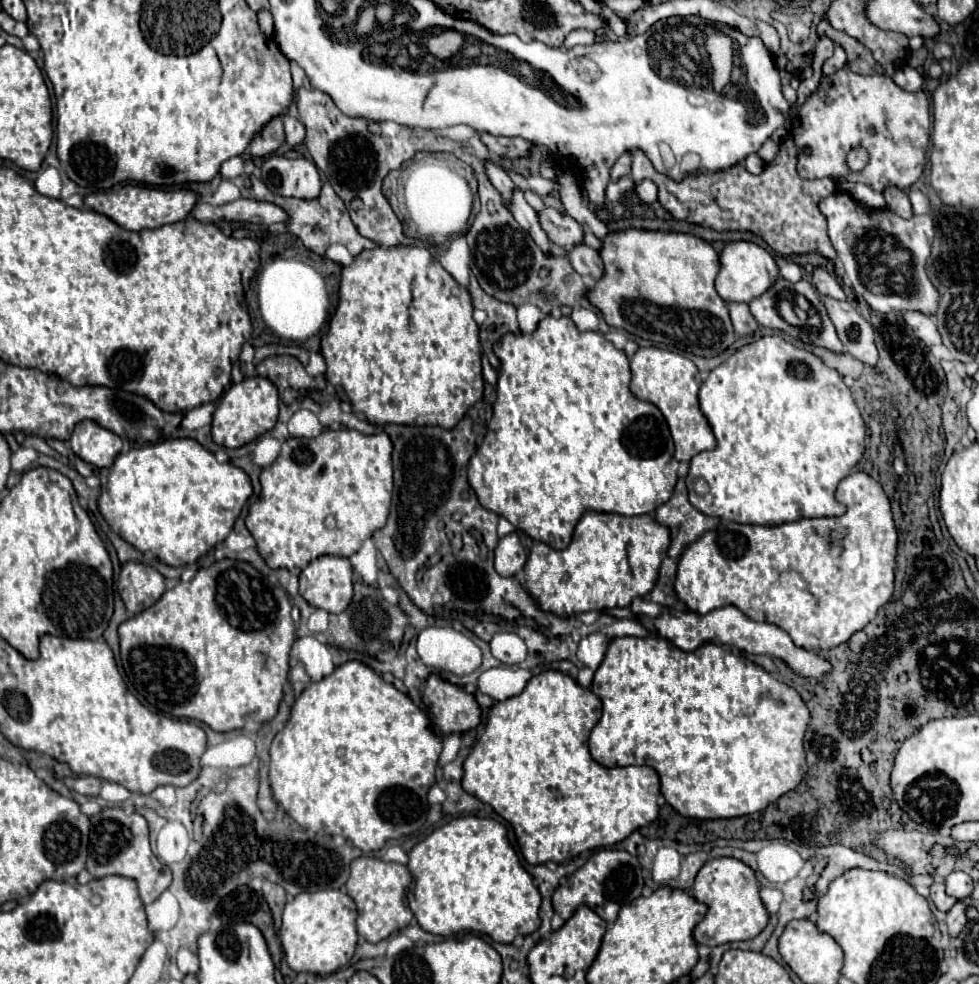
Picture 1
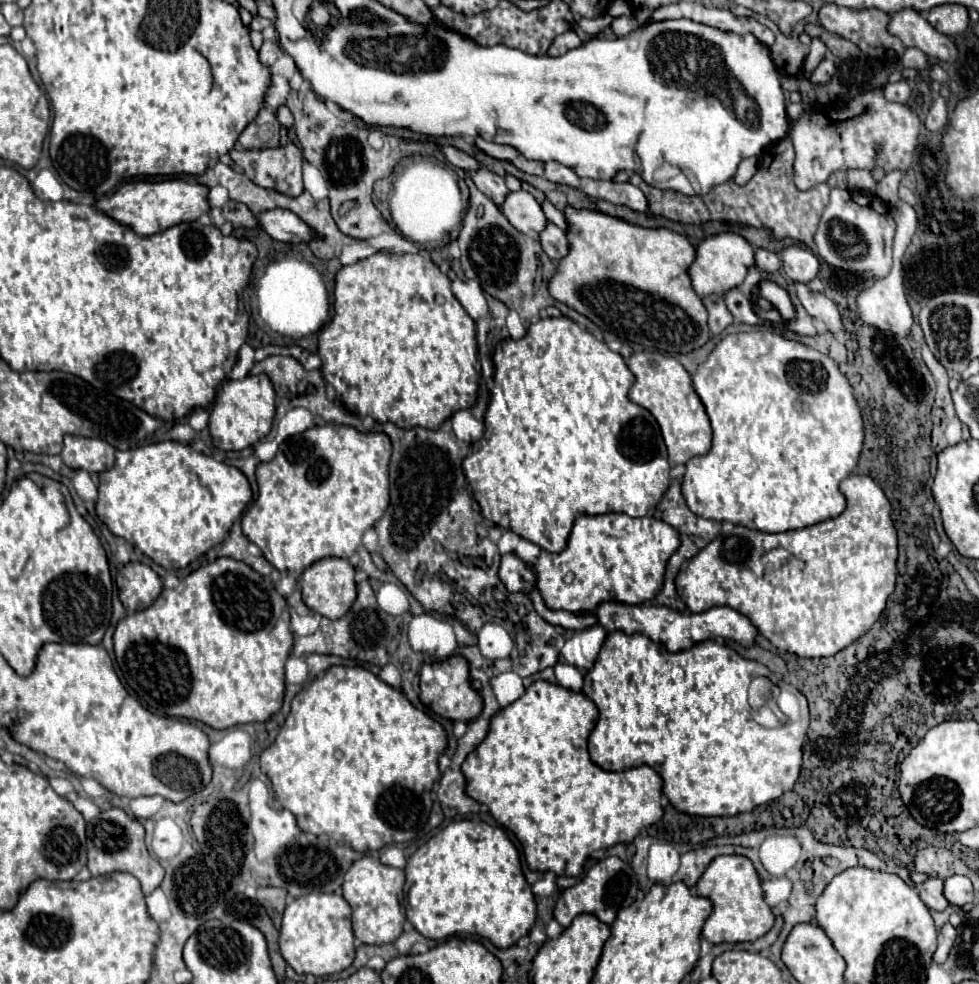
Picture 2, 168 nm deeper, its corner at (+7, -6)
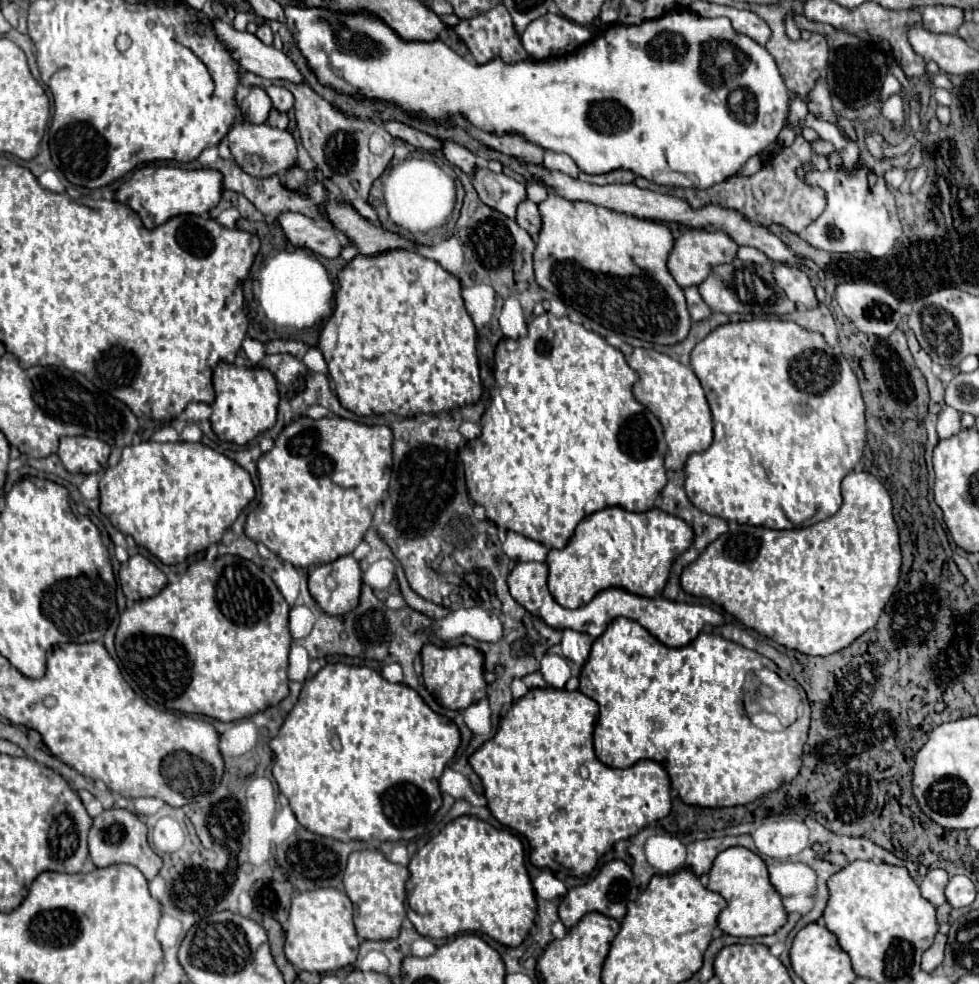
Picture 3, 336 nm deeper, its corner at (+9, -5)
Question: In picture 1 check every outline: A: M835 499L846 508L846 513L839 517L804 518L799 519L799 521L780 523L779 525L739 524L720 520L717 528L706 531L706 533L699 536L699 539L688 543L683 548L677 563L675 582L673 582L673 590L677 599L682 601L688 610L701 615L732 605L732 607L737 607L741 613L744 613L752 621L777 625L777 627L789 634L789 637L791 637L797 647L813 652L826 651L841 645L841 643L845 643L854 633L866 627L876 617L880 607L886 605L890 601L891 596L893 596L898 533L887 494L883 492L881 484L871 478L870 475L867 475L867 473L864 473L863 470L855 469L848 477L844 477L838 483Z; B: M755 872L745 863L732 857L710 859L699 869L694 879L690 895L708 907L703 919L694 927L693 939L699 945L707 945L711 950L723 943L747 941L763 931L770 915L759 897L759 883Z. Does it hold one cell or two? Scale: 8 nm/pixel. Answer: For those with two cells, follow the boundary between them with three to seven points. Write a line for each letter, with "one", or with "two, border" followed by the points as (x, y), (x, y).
A: one
B: one

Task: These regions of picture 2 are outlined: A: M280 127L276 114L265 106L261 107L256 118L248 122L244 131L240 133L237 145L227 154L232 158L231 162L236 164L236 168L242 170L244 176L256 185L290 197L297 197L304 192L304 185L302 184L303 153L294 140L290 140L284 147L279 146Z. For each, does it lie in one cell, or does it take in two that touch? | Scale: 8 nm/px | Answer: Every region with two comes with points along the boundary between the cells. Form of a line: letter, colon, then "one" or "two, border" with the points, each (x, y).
A: two, border (237, 145), (243, 148), (270, 148), (278, 146)

